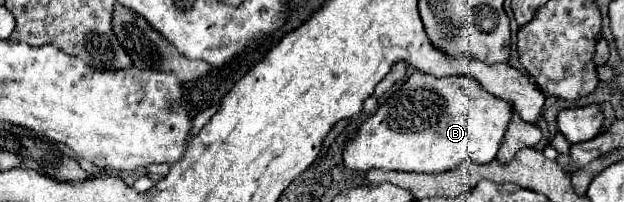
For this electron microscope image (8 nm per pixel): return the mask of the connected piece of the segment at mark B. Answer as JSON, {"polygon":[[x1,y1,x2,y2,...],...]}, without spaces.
{"polygon":[[413,73,379,109,359,127,351,141,343,149,343,165,349,171,367,173,369,169,395,169,415,173,443,173,455,169,461,161,473,159,477,163,489,163,495,159,503,141,505,129,511,121,513,105,483,89,477,79,465,75,453,77,429,77,427,73]]}

